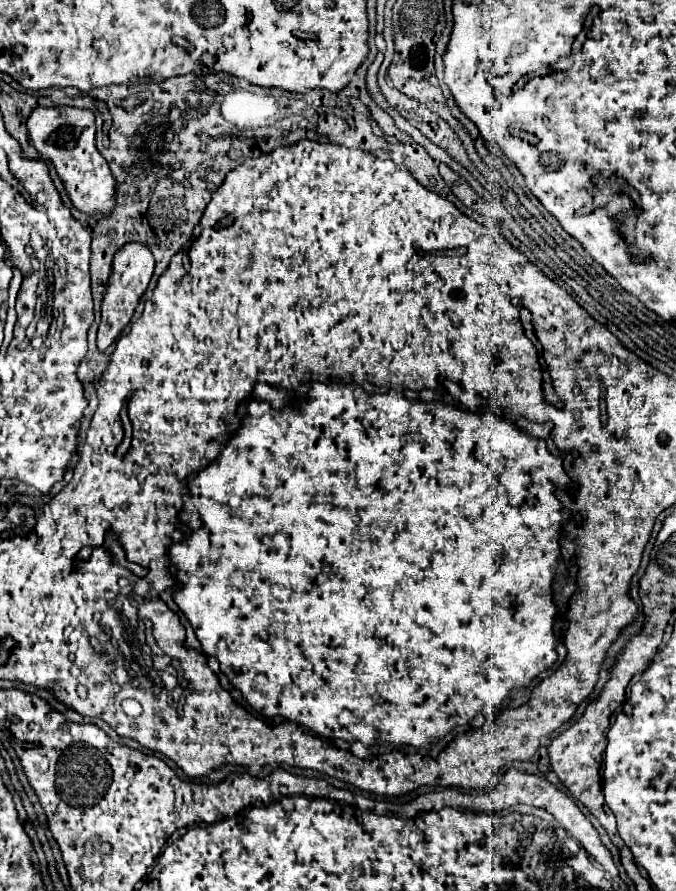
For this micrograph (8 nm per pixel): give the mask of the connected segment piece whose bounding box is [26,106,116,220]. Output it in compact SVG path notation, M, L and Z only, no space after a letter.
M72 106L36 108L30 114L26 126L34 148L54 164L74 208L94 220L108 218L116 206L116 178L112 176L108 162L100 156L96 148L94 114L90 110L80 110Z

